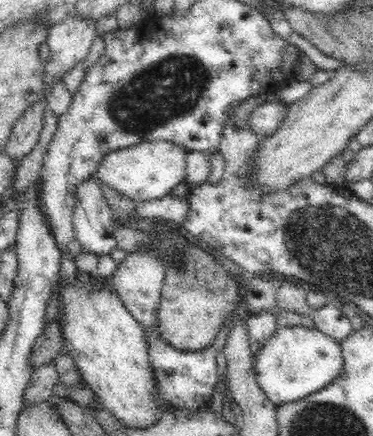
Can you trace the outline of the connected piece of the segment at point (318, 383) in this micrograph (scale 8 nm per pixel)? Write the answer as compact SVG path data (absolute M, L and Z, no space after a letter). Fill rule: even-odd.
M294 325L277 327L252 360L252 365L256 369L258 384L268 399L277 405L306 398L332 384L344 370L344 357L340 343L326 336L316 326L306 328L306 325Z

